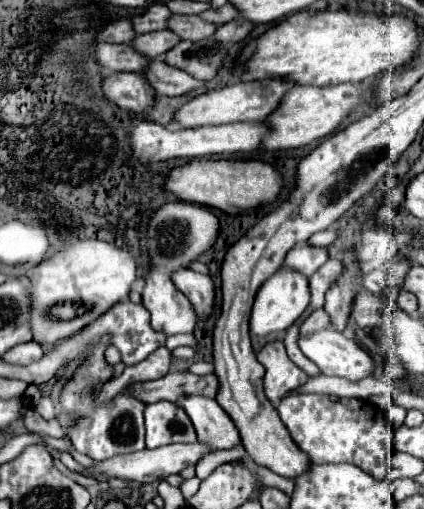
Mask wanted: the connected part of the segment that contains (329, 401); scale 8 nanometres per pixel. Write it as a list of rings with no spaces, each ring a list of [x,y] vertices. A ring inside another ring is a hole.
[[[300,394],[300,396],[286,396],[280,406],[278,414],[288,428],[292,440],[310,456],[314,464],[338,464],[348,462],[376,480],[386,478],[388,470],[388,456],[392,452],[392,428],[386,420],[386,412],[378,406],[356,400],[356,398],[338,398],[328,394]]]

